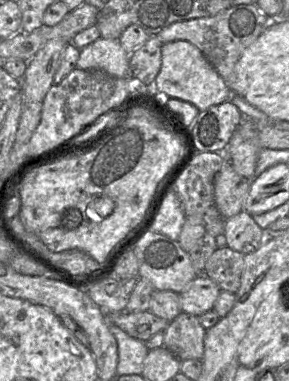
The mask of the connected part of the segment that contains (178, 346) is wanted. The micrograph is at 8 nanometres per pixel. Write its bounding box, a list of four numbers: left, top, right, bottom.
[164,312,206,361]

